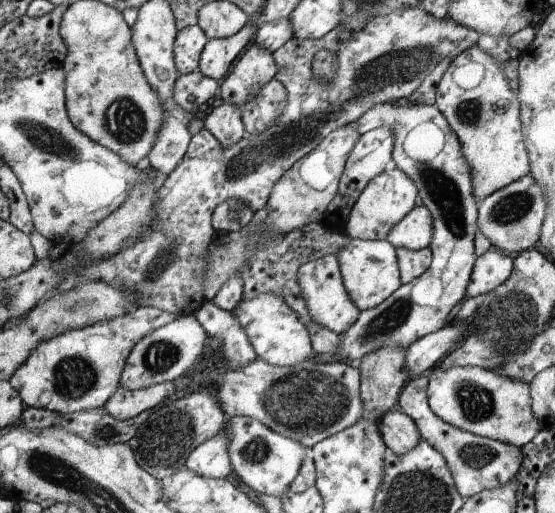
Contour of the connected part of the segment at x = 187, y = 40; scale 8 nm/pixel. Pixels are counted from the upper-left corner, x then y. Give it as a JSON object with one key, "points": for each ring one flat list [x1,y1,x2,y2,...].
{"points":[[198,24,178,31,175,41,175,62,181,74,189,74,200,68,200,58,209,41,206,31]]}

